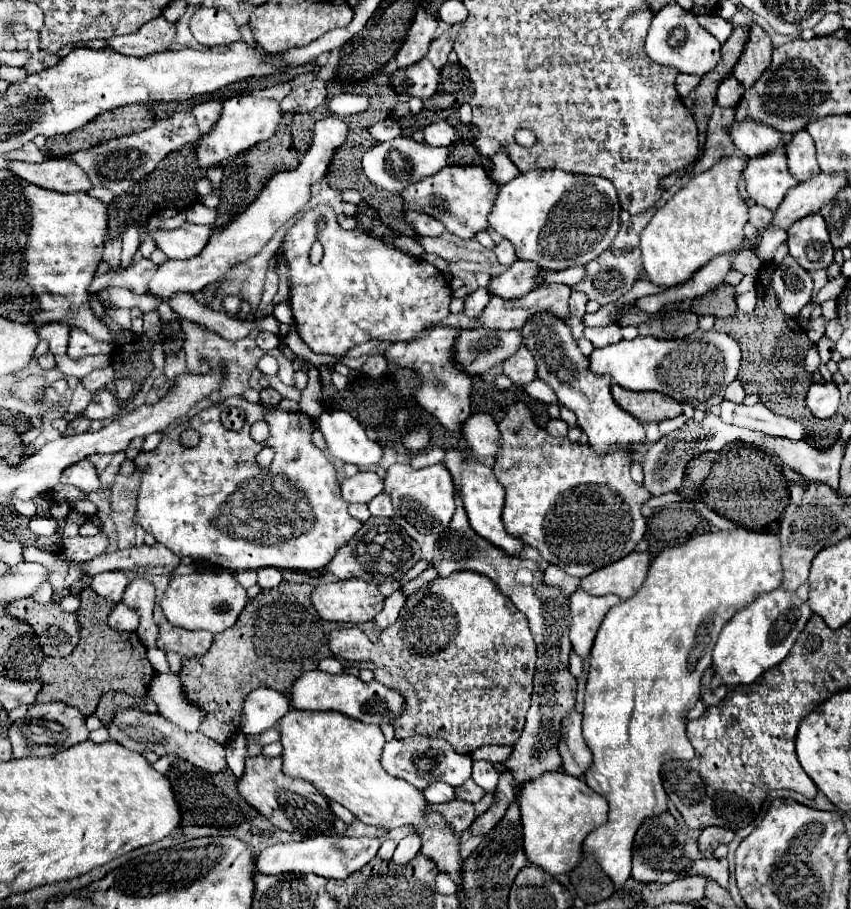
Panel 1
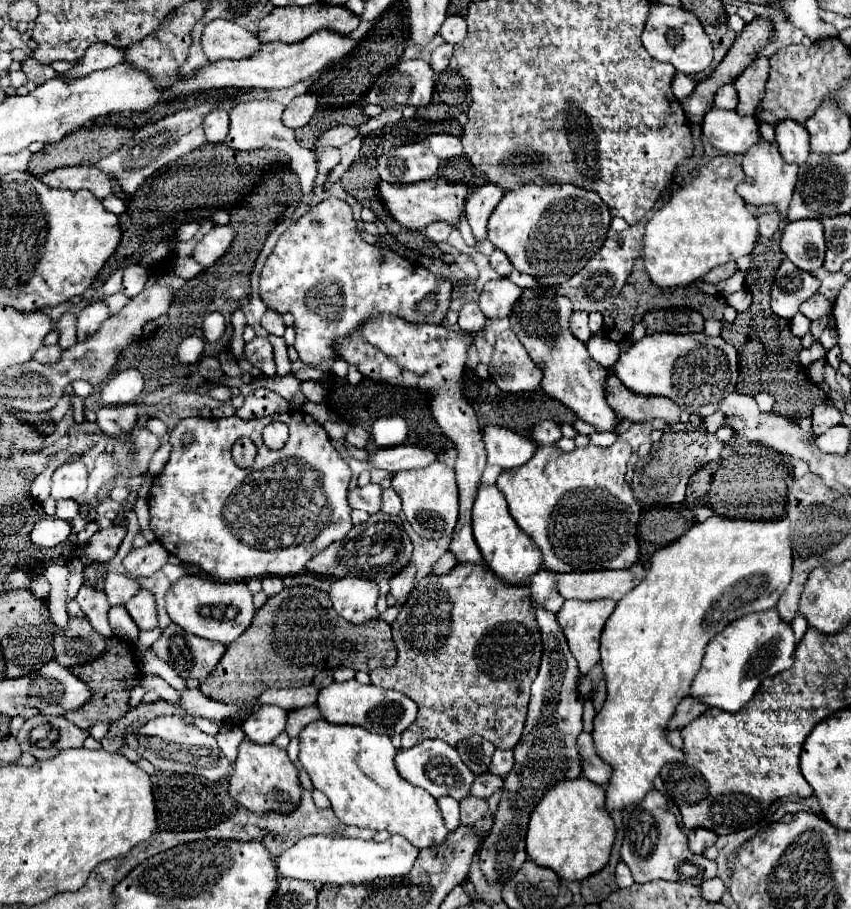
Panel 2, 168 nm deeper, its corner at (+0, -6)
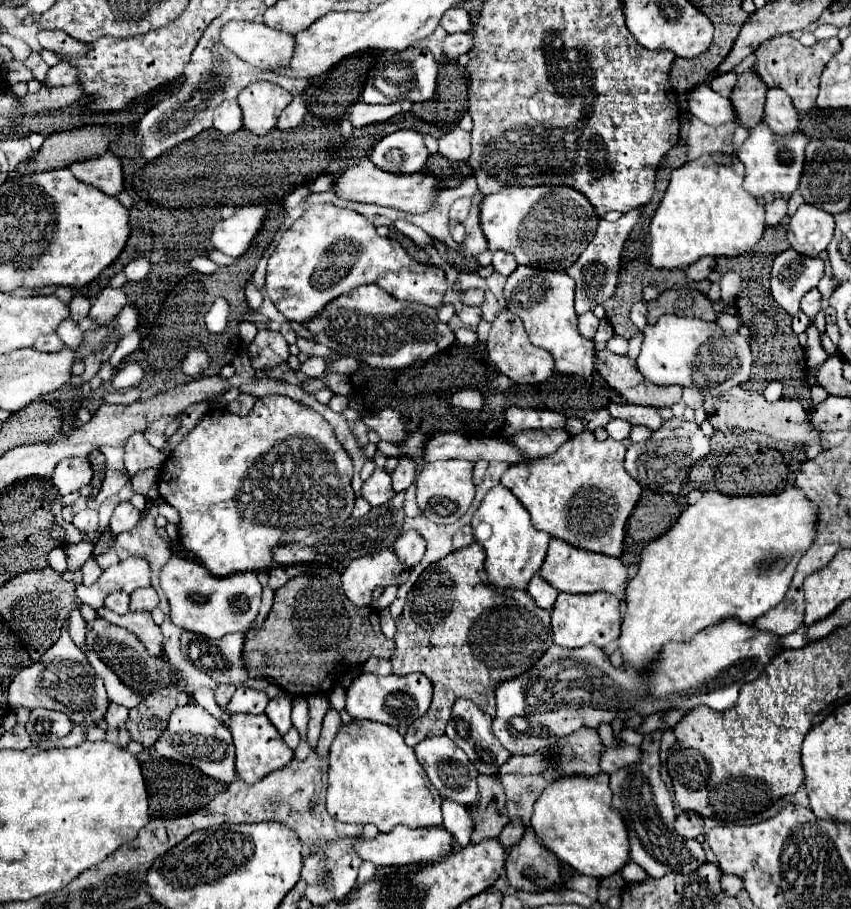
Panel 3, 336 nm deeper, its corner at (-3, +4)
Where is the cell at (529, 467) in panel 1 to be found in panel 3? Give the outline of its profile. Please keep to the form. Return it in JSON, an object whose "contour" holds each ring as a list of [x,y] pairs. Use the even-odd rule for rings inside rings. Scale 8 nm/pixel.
{"contour":[[[585,431],[571,437],[555,455],[511,465],[503,477],[505,485],[529,511],[539,531],[561,537],[575,547],[619,557],[623,551],[625,525],[641,495],[641,487],[623,467],[625,445],[615,439],[597,441]]]}

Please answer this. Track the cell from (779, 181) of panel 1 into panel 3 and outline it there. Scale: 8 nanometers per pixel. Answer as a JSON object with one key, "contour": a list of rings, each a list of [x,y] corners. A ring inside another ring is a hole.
{"contour":[[[763,121],[749,133],[745,143],[739,149],[739,159],[745,165],[745,181],[743,187],[757,199],[761,199],[765,193],[783,193],[791,195],[799,187],[799,179],[803,173],[805,163],[805,147],[809,145],[809,139],[803,133],[793,135],[775,135],[769,125]]]}

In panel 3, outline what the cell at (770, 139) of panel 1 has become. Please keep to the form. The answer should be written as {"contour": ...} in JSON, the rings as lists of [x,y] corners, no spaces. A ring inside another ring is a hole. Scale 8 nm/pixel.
{"contour":[[[707,83],[691,87],[687,95],[687,103],[689,103],[689,113],[709,125],[737,123],[731,103],[719,93],[713,93],[713,89],[709,89]]]}

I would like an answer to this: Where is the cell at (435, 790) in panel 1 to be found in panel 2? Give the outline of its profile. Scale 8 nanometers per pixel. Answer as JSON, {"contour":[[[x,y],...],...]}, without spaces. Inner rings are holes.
{"contour":[[[440,797],[438,799],[438,807],[442,811],[446,827],[450,827],[450,831],[456,831],[456,827],[460,825],[460,807],[458,807],[458,801],[454,797]]]}

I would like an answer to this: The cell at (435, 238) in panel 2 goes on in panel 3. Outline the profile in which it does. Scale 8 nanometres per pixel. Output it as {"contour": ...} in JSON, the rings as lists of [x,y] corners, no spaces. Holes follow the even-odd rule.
{"contour":[[[471,197],[457,199],[457,201],[455,201],[455,207],[453,207],[453,209],[451,209],[451,213],[449,213],[449,217],[451,217],[453,221],[459,221],[459,223],[463,223],[463,221],[465,221],[465,217],[469,215],[471,203],[473,203],[473,199],[471,199]]]}

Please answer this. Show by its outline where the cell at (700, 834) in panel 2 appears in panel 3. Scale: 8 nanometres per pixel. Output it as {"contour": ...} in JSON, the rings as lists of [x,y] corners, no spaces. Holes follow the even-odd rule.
{"contour":[[[683,811],[675,819],[675,831],[685,839],[697,839],[703,835],[703,819],[693,811]]]}

